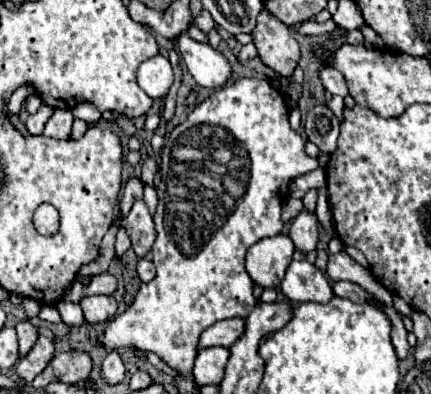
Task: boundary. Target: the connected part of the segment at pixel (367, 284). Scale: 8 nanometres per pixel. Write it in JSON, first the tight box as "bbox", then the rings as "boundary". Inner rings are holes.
{"bbox":[326,253,392,305],"boundary":[[[338,253],[338,255],[330,255],[328,259],[328,267],[326,273],[330,277],[330,281],[352,281],[362,285],[364,289],[368,289],[370,293],[374,293],[380,301],[384,301],[386,305],[392,305],[392,293],[388,289],[384,289],[374,277],[372,273],[358,265],[348,253]]]}

